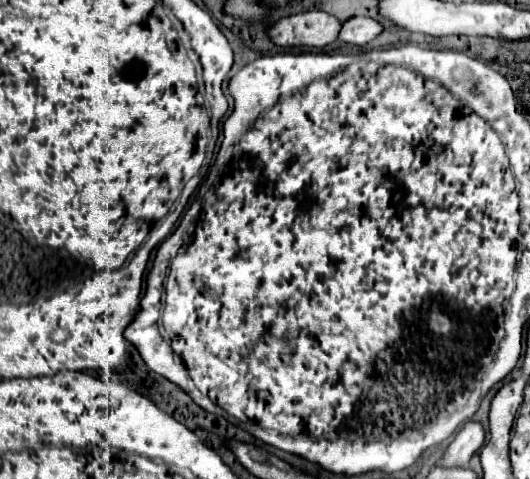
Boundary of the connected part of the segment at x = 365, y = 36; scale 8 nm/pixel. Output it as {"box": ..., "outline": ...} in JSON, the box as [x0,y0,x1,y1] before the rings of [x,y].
{"box":[338,16,382,44],"outline":[[[356,16],[356,18],[350,18],[342,24],[342,30],[338,34],[338,40],[342,42],[348,42],[348,44],[368,44],[372,42],[378,34],[382,32],[382,26],[380,22],[372,20],[372,18],[364,18],[364,16]]]}

